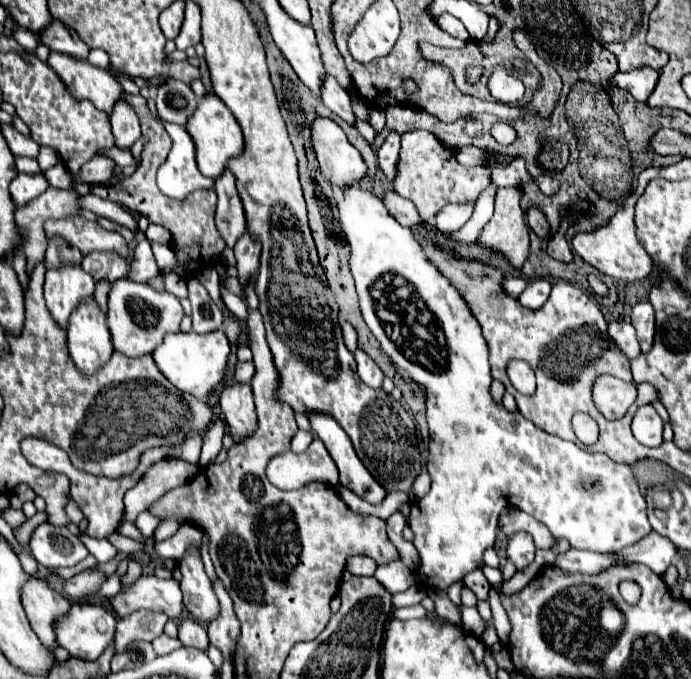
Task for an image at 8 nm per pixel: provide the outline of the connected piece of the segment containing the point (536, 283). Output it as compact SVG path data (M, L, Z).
M534 278L530 280L530 284L526 286L526 290L520 294L520 302L526 306L526 308L532 308L532 310L538 310L540 306L546 304L548 296L550 296L550 290L552 290L552 284L544 278Z

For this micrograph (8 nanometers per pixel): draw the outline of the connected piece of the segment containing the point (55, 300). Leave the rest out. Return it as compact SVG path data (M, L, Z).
M62 266L46 272L44 298L52 320L68 330L68 318L84 298L94 296L96 282L78 266Z

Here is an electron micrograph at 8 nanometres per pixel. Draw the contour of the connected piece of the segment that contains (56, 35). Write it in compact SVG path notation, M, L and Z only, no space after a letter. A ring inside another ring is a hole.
M52 20L52 26L48 26L48 30L44 34L40 34L40 38L50 50L68 54L78 60L86 60L90 54L90 48L84 46L84 42L80 42L80 38L76 38L66 26L60 26L60 22L56 22L56 20Z

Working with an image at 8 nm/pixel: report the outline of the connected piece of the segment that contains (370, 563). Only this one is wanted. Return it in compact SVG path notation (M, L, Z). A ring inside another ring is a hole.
M350 556L346 570L350 570L354 576L372 576L376 572L376 562L368 556Z

